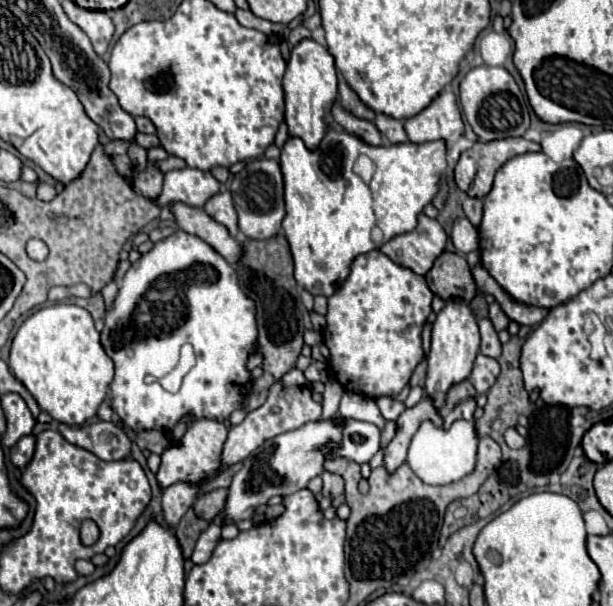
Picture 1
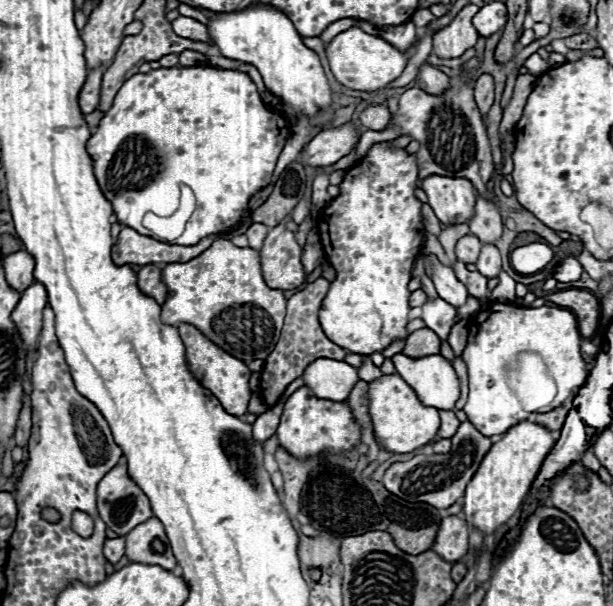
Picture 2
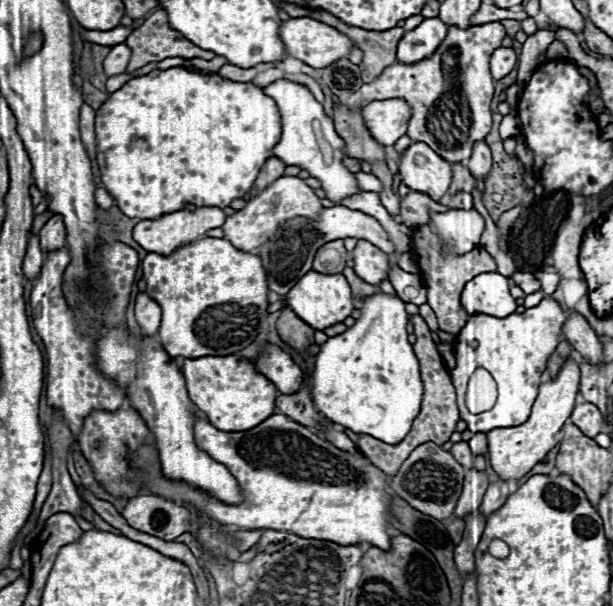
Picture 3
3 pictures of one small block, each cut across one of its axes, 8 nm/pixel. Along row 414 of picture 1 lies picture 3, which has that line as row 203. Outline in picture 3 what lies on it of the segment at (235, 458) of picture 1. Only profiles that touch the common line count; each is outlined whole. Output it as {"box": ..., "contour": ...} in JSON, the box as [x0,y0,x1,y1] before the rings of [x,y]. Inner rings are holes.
{"box":[222,176,322,252],"contour":[[[280,176],[270,186],[266,186],[262,192],[258,192],[252,200],[248,200],[242,210],[236,210],[234,214],[226,216],[226,222],[222,224],[224,238],[230,240],[236,248],[250,252],[250,250],[256,250],[258,246],[262,246],[266,240],[270,240],[270,236],[276,232],[276,228],[282,220],[288,220],[294,216],[316,218],[320,208],[322,208],[320,198],[314,194],[314,190],[302,178]]]}

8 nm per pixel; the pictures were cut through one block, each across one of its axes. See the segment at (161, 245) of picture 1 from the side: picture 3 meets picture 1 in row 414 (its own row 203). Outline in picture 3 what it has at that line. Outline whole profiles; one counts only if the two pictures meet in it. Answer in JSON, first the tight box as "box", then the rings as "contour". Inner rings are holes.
{"box":[96,66,280,220],"contour":[[[180,66],[178,68],[168,68],[168,70],[152,70],[146,76],[128,80],[120,90],[110,94],[110,98],[96,112],[96,140],[98,140],[96,160],[98,160],[98,166],[100,166],[100,178],[102,178],[104,186],[106,186],[106,190],[112,194],[112,198],[118,202],[120,210],[126,216],[138,218],[138,220],[154,220],[158,216],[178,212],[178,210],[186,208],[186,204],[192,204],[192,206],[210,204],[210,206],[226,208],[226,206],[230,206],[232,200],[244,198],[244,194],[250,192],[262,164],[272,156],[270,148],[274,148],[274,144],[278,142],[278,136],[280,136],[278,108],[276,108],[274,100],[270,100],[270,96],[262,94],[262,88],[258,88],[258,86],[254,86],[250,82],[224,80],[218,74],[188,72],[186,68],[180,68]]]}

